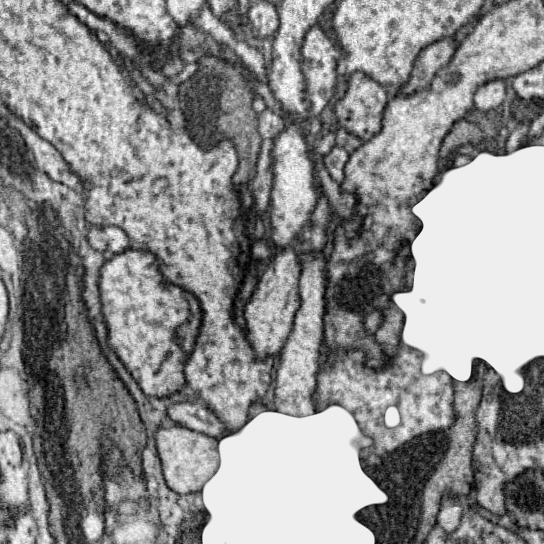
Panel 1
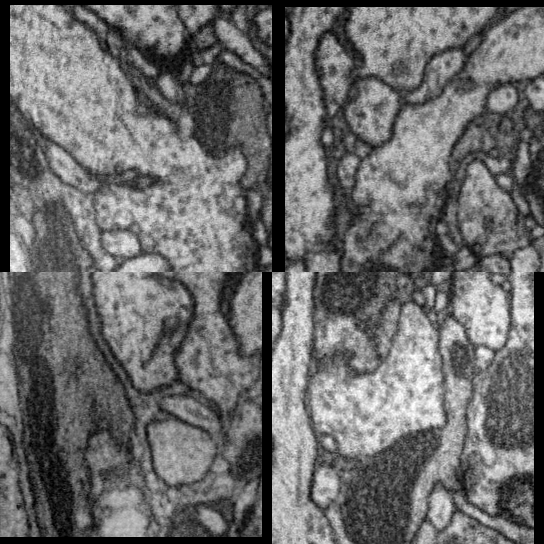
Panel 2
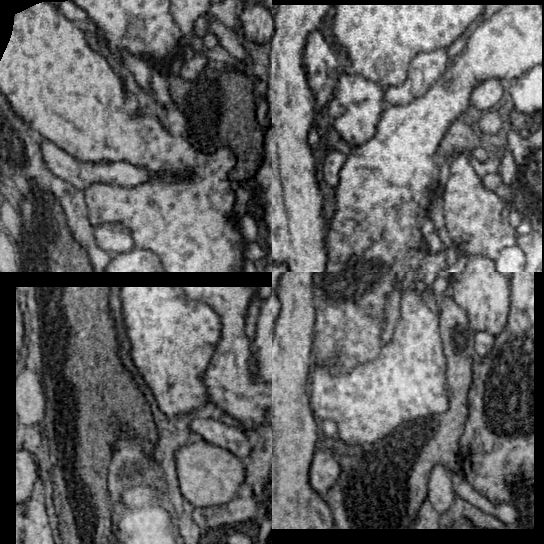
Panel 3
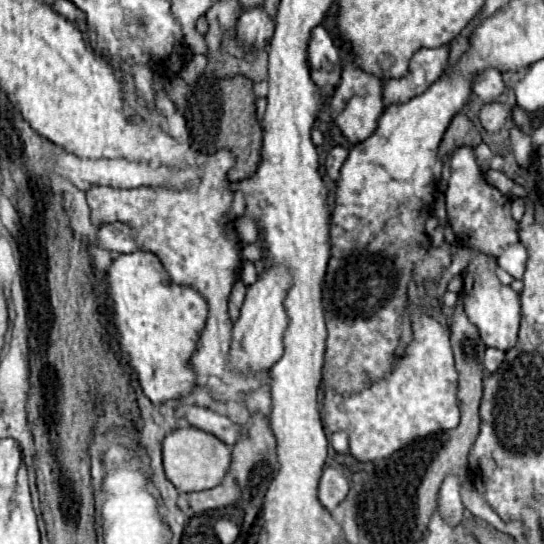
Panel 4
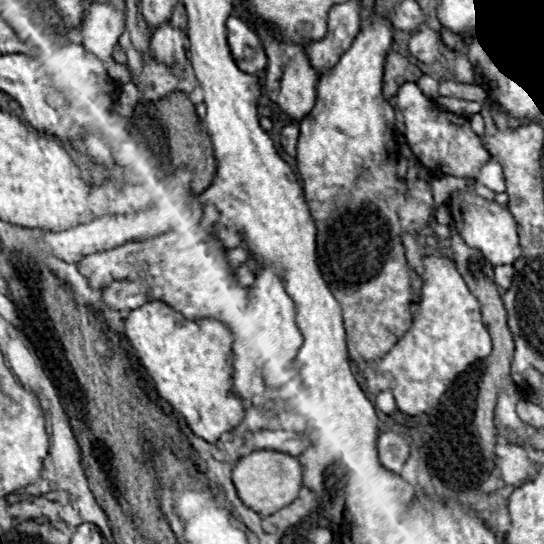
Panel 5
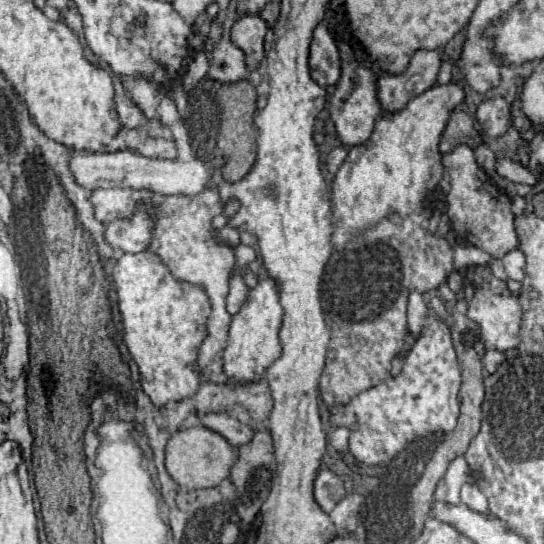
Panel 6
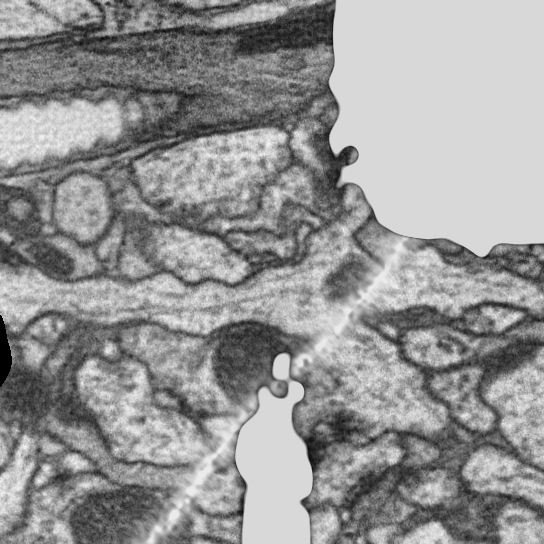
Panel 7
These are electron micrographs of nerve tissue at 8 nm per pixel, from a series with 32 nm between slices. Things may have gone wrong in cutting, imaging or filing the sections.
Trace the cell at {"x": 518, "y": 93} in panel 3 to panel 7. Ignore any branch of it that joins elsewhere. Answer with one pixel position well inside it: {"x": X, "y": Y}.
{"x": 428, "y": 542}

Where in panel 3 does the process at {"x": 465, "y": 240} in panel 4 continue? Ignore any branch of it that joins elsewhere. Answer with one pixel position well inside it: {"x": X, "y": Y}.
{"x": 478, "y": 222}

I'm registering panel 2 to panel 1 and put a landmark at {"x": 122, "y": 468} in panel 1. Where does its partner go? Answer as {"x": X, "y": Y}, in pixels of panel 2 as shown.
{"x": 112, "y": 460}

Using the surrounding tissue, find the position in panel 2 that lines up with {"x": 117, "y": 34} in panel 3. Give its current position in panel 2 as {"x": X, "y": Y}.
{"x": 127, "y": 39}

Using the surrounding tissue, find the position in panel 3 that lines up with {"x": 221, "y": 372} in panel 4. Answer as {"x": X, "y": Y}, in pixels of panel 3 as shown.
{"x": 236, "y": 386}

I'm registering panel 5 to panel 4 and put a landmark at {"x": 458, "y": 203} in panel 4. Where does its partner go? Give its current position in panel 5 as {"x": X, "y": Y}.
{"x": 419, "y": 139}

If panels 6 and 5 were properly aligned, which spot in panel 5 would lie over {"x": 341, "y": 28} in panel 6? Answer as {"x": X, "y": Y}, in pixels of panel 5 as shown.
{"x": 252, "y": 12}

